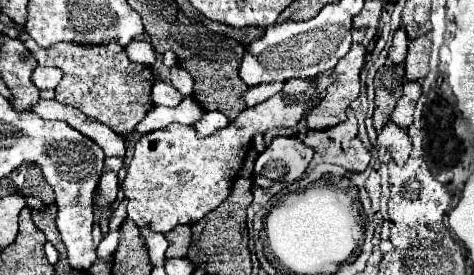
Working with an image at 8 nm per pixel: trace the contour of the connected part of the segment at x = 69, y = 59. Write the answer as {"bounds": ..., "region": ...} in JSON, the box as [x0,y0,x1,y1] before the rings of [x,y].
{"bounds":[17,26,161,140],"region":[[[23,26],[17,28],[21,30],[21,42],[33,52],[41,66],[57,66],[63,70],[63,80],[55,88],[57,102],[79,108],[83,114],[101,124],[107,124],[111,130],[127,140],[131,138],[141,118],[145,118],[145,114],[155,106],[151,98],[151,88],[161,78],[155,76],[153,68],[131,62],[119,42],[109,42],[105,46],[81,46],[77,42],[61,42],[57,46],[43,48],[33,42]]]}

